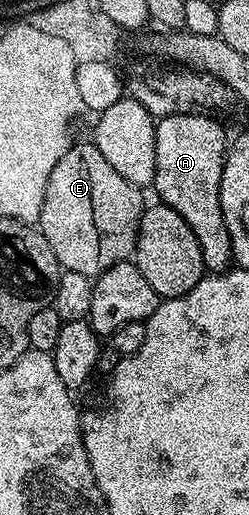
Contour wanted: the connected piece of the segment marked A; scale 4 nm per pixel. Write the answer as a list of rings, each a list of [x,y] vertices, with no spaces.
[[[167,115],[160,118],[156,122],[157,130],[155,131],[155,179],[152,188],[157,189],[160,204],[171,207],[179,215],[183,215],[183,219],[187,223],[187,227],[191,227],[191,231],[195,231],[195,239],[199,239],[199,251],[203,251],[203,263],[206,270],[210,274],[216,275],[224,273],[230,268],[233,261],[233,244],[231,243],[231,235],[227,231],[227,223],[223,219],[223,207],[221,206],[221,180],[223,179],[223,167],[225,166],[225,154],[227,152],[227,141],[225,145],[225,129],[220,125],[216,116],[204,117],[203,115]]]

